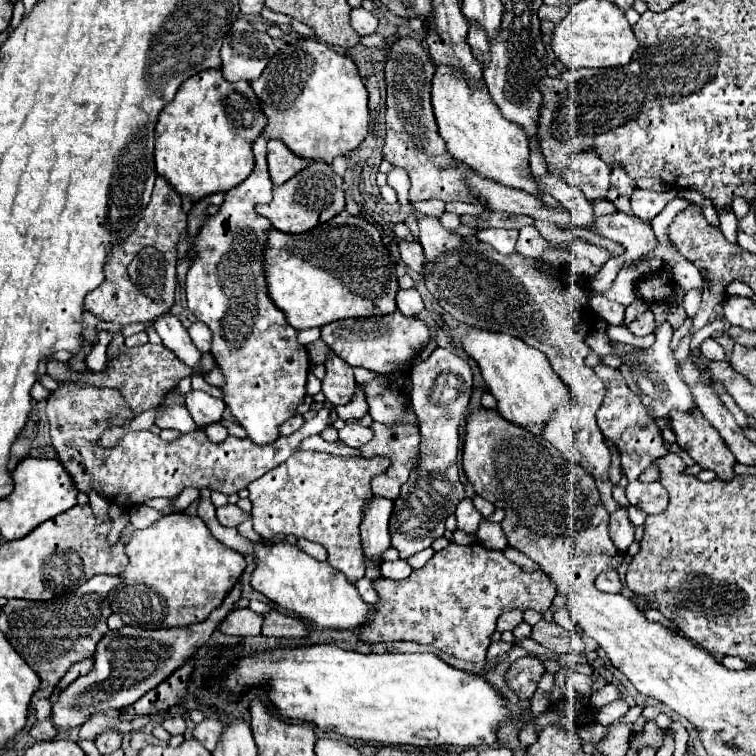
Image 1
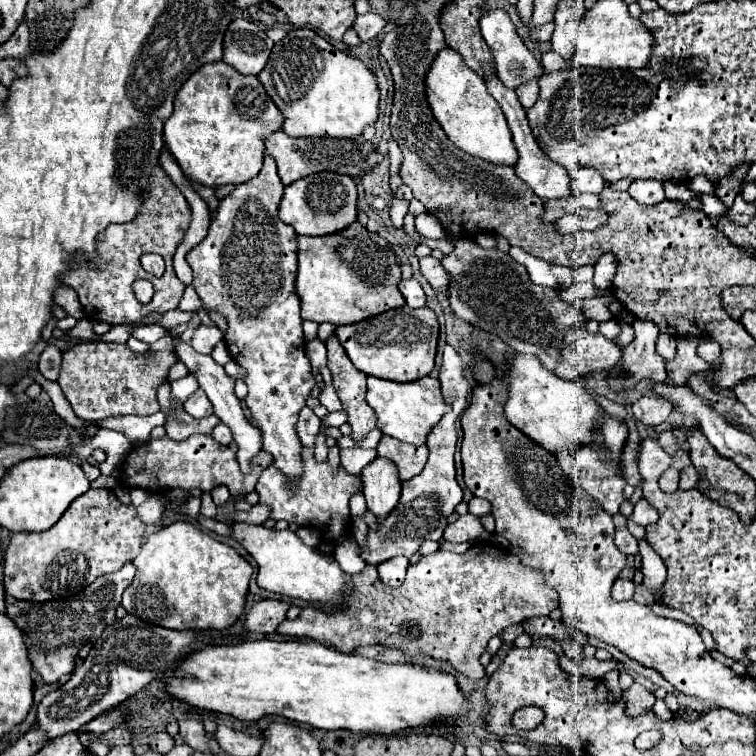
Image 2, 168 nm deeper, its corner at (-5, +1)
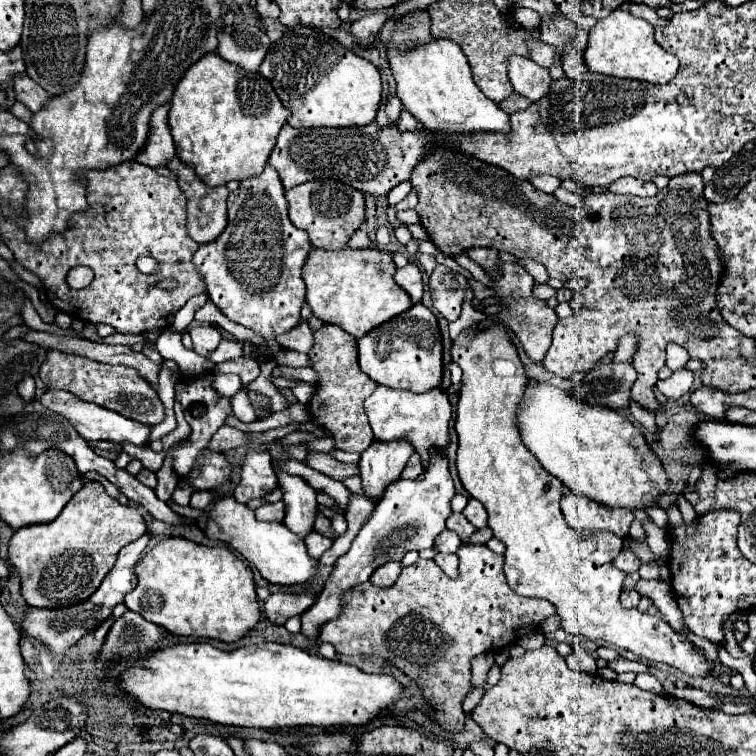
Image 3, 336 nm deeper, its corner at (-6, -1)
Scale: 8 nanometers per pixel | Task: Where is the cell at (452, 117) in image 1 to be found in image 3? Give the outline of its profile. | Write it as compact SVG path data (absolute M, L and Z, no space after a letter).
M431 39L427 45L411 49L411 53L395 53L395 49L387 49L387 59L397 81L397 97L427 129L439 133L509 133L509 115L491 103L475 85L467 57L455 41Z

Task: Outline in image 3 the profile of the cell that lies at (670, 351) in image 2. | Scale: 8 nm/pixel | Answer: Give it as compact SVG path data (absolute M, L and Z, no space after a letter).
M669 343L666 347L666 366L671 369L679 369L689 361L687 351L683 351L681 347L677 347L675 343Z

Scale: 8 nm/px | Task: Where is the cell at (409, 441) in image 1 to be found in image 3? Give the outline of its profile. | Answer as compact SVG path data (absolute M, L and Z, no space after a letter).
M417 453L411 455L411 459L407 461L403 473L401 473L401 479L419 479L423 477L423 467L421 467L421 459Z

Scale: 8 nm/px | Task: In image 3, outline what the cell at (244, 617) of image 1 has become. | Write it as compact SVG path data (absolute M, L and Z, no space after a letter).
M305 591L305 593L271 593L265 601L265 617L271 623L285 625L285 621L293 615L301 615L315 603L315 595Z

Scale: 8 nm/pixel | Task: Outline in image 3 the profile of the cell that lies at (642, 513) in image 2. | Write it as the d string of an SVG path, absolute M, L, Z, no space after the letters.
M651 519L643 523L643 529L647 533L647 545L651 553L655 555L655 559L667 563L669 561L669 531L659 529Z

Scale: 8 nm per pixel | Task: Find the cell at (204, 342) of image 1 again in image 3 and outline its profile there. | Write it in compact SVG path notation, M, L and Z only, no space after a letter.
M199 325L199 327L193 327L189 331L189 335L193 337L193 351L207 357L217 345L219 341L223 339L221 337L221 331L213 325Z

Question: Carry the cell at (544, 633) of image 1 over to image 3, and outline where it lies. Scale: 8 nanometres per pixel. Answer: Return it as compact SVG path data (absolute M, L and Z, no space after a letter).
M581 645L573 647L573 653L567 657L567 663L575 671L585 671L585 673L597 673L597 663L595 657L589 655Z

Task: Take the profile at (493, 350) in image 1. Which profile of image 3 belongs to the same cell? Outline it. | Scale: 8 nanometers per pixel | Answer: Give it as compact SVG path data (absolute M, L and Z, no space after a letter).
M531 381L519 409L523 443L539 463L571 491L609 509L647 509L669 491L661 459L651 451L645 435L619 411L581 405L569 391Z

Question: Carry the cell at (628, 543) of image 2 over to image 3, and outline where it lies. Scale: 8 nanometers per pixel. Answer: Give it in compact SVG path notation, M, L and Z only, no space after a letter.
M621 551L619 553L619 557L615 559L615 565L623 571L623 573L637 573L639 571L639 567L641 567L641 563L639 563L639 559L635 557L635 553L633 551Z

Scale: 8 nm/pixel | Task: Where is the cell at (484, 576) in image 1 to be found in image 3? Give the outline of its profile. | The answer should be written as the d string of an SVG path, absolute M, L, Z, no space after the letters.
M461 545L459 577L449 579L435 561L417 559L413 565L403 567L399 581L391 587L377 587L371 581L357 585L345 595L345 605L335 621L321 627L319 641L327 641L343 655L375 655L401 669L423 693L429 717L445 731L459 733L465 727L465 713L461 709L463 697L471 691L471 659L479 653L497 651L507 647L523 635L535 631L547 617L555 615L555 607L545 599L531 599L517 595L505 579L503 555L493 553L485 545Z

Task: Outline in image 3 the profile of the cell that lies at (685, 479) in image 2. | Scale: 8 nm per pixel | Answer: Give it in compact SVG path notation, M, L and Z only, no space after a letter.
M682 493L677 498L677 506L681 511L684 522L689 523L697 517L695 509L693 509L693 506L685 499Z

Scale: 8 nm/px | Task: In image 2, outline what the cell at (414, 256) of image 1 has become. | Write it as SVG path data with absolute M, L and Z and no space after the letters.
M432 255L428 257L420 257L420 273L428 279L428 283L436 289L436 291L446 291L448 287L448 273L444 271L444 267L438 263L438 259L434 259Z

